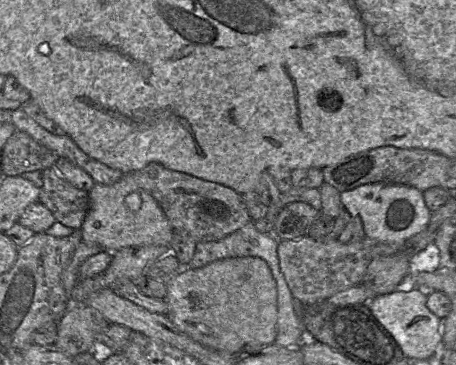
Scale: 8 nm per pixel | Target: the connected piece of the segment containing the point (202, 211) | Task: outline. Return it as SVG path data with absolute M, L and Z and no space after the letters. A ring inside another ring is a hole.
M157 163L131 175L158 202L172 228L186 231L197 243L223 239L251 221L242 195L222 184L170 170Z

